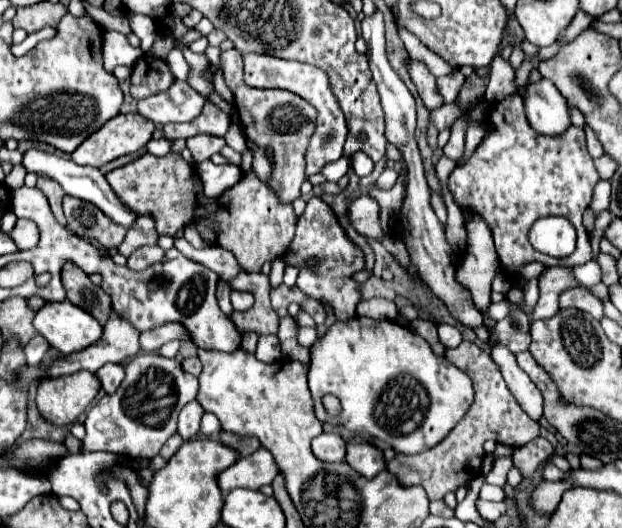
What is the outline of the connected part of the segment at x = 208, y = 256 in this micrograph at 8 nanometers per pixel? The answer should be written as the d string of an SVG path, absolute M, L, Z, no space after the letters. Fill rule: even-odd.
M179 237L179 239L175 239L175 247L185 257L189 257L189 259L193 259L193 261L209 267L209 269L213 269L215 273L219 273L221 279L225 277L225 273L227 273L227 277L229 275L235 277L237 273L241 273L241 267L237 265L237 259L233 257L233 253L229 253L227 249L223 249L219 245L217 247L209 247L209 249L193 249L185 241L185 237Z

